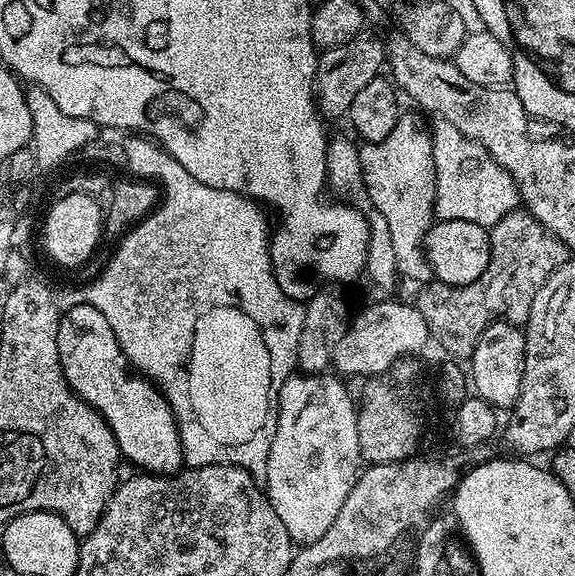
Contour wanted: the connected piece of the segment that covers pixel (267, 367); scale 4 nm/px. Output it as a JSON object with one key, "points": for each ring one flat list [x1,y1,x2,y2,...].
{"points":[[127,136,122,139,121,143,127,157,126,169,131,169,132,175,150,176,154,179,161,187,162,198,142,222,132,226,126,234,122,235,118,243,120,246,116,248,115,255,108,260,107,267,100,272,99,278,86,284,85,291,89,294,90,306,97,308,97,312,101,312,105,320,109,320,109,328,113,328,119,341,119,347,123,349,123,355,126,356,128,363,142,377,154,382,171,406,171,411,175,413,175,423,179,429,179,439,183,445,184,463,188,467,242,466,257,480,262,479,267,473,269,448,277,432,279,389,297,366,297,344,301,335,301,326,305,321,305,305,302,301,285,296,285,292,281,292,277,284,275,274,271,270,269,226,267,230,267,218,262,214,264,211,260,203,253,198,238,194,235,190,209,188,193,180,193,176,189,176,189,172,185,172,185,168,181,168,181,164,177,164,177,160,173,160,173,156,169,156,169,152,152,141,150,137]]}

